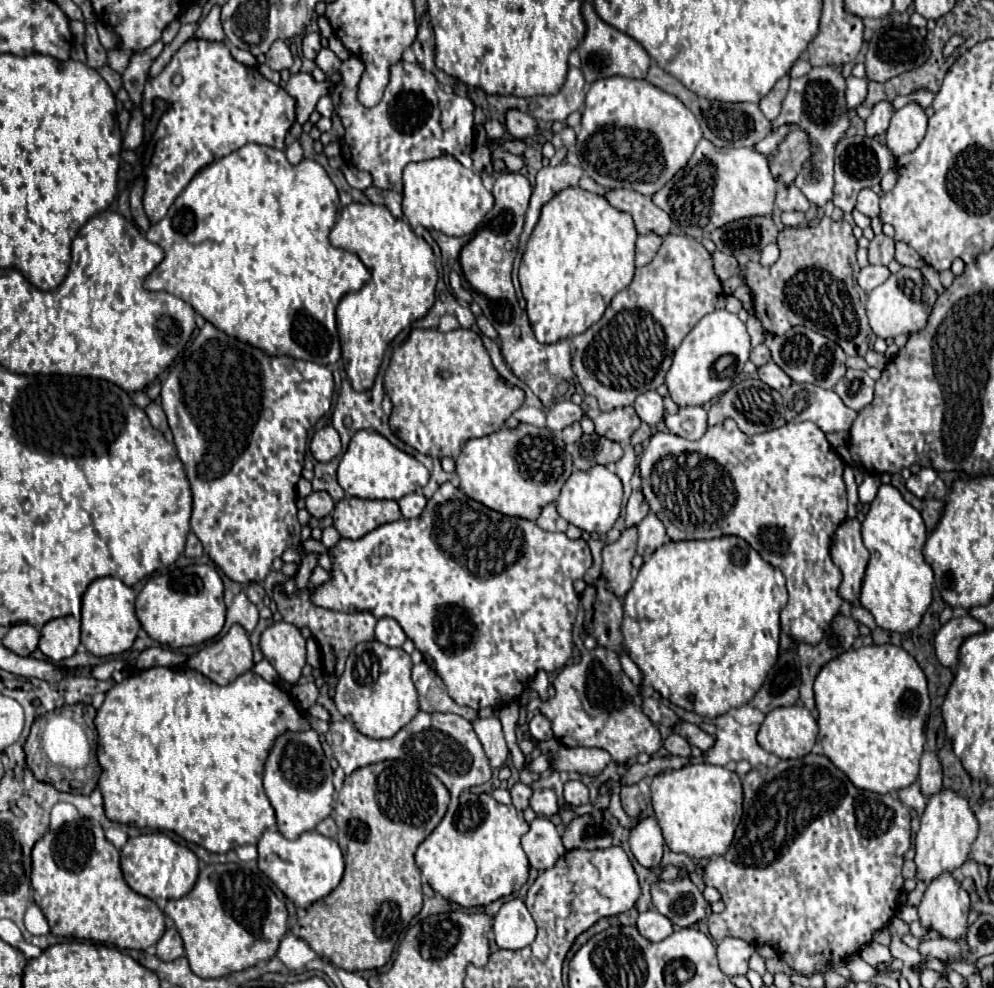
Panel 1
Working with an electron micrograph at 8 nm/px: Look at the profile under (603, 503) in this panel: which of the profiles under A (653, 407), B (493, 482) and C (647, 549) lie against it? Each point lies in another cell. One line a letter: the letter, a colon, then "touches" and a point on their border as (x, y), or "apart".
A: apart
B: touches (564, 484)
C: apart

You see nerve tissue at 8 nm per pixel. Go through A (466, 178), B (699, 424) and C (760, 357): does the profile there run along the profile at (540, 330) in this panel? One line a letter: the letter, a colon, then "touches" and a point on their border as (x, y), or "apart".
A: apart
B: apart
C: apart

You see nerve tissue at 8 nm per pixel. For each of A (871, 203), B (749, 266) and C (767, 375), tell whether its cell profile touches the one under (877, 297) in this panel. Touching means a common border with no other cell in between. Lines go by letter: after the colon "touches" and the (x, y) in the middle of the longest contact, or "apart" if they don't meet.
A: apart
B: touches (867, 316)
C: apart

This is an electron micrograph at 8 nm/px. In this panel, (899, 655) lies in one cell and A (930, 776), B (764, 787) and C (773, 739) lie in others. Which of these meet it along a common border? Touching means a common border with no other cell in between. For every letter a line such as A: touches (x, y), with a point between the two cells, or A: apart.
A: touches (919, 763)
B: touches (852, 782)
C: touches (818, 731)

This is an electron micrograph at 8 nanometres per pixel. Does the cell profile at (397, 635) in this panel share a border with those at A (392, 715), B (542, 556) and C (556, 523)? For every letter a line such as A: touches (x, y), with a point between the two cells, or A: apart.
A: touches (386, 645)
B: touches (398, 624)
C: apart

